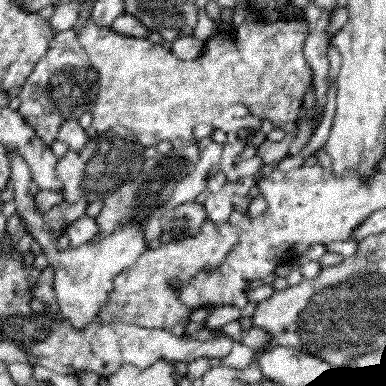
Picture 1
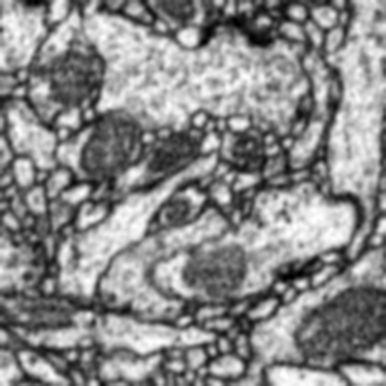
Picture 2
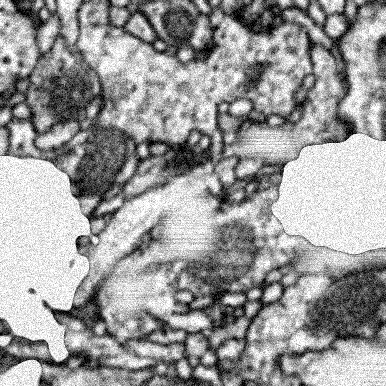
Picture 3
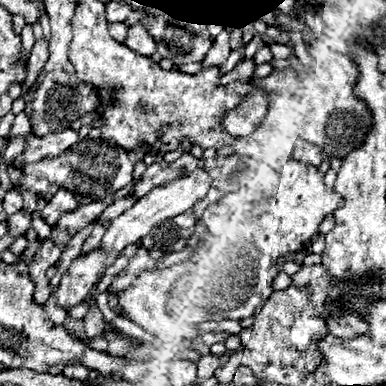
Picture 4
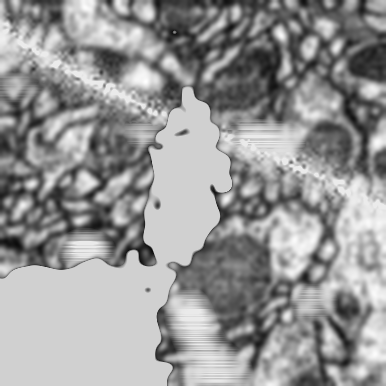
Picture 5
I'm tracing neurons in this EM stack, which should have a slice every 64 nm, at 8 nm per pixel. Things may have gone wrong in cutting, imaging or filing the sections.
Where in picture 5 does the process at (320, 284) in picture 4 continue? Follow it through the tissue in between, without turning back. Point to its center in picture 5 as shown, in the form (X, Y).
(287, 384)

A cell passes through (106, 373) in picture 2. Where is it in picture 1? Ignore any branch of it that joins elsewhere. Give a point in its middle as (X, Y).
(160, 383)

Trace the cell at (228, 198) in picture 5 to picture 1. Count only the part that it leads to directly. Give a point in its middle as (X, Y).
(220, 206)

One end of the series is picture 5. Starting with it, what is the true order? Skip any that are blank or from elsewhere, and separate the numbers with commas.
5, 4, 3, 2, 1

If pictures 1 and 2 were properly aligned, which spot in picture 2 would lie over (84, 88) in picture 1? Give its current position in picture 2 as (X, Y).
(85, 74)

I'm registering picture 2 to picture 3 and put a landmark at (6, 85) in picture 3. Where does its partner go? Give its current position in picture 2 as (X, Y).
(10, 69)

